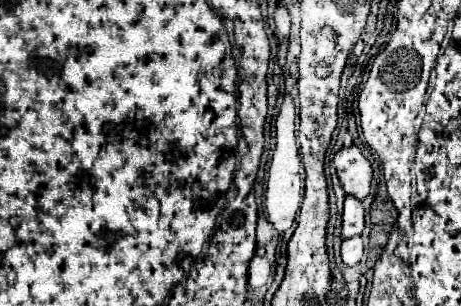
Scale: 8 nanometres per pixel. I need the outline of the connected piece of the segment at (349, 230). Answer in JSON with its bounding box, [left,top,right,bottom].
[341,198,365,240]

